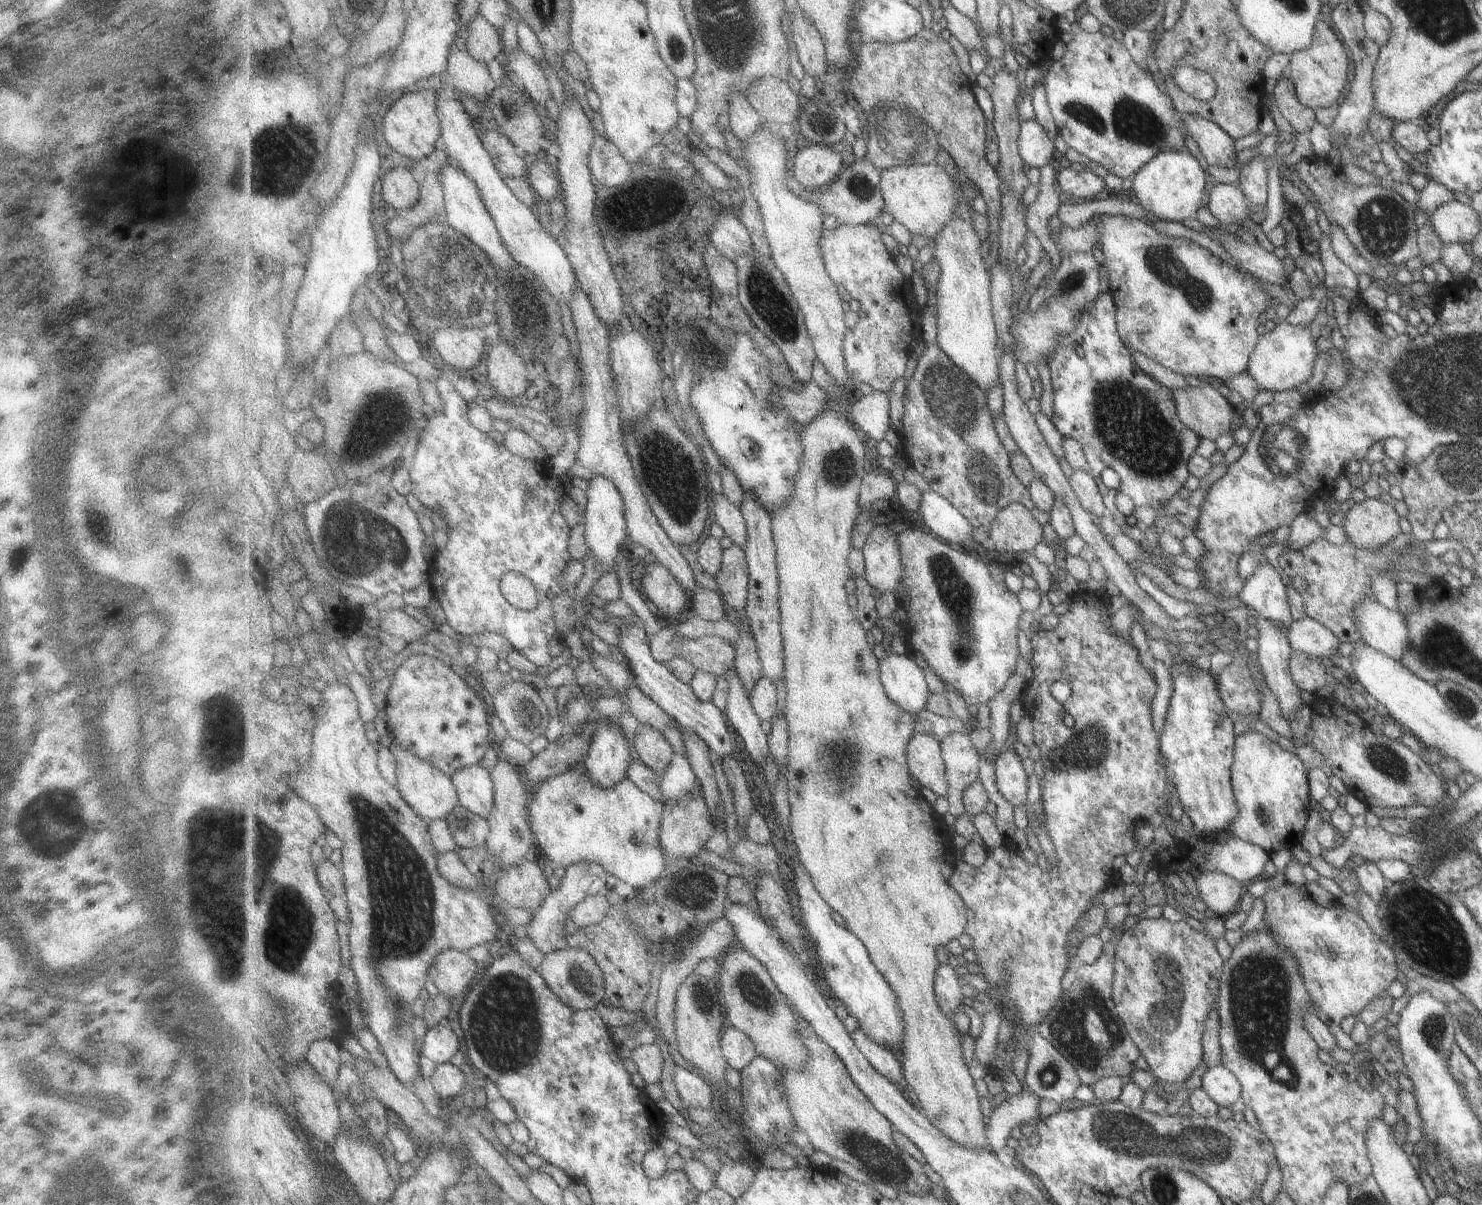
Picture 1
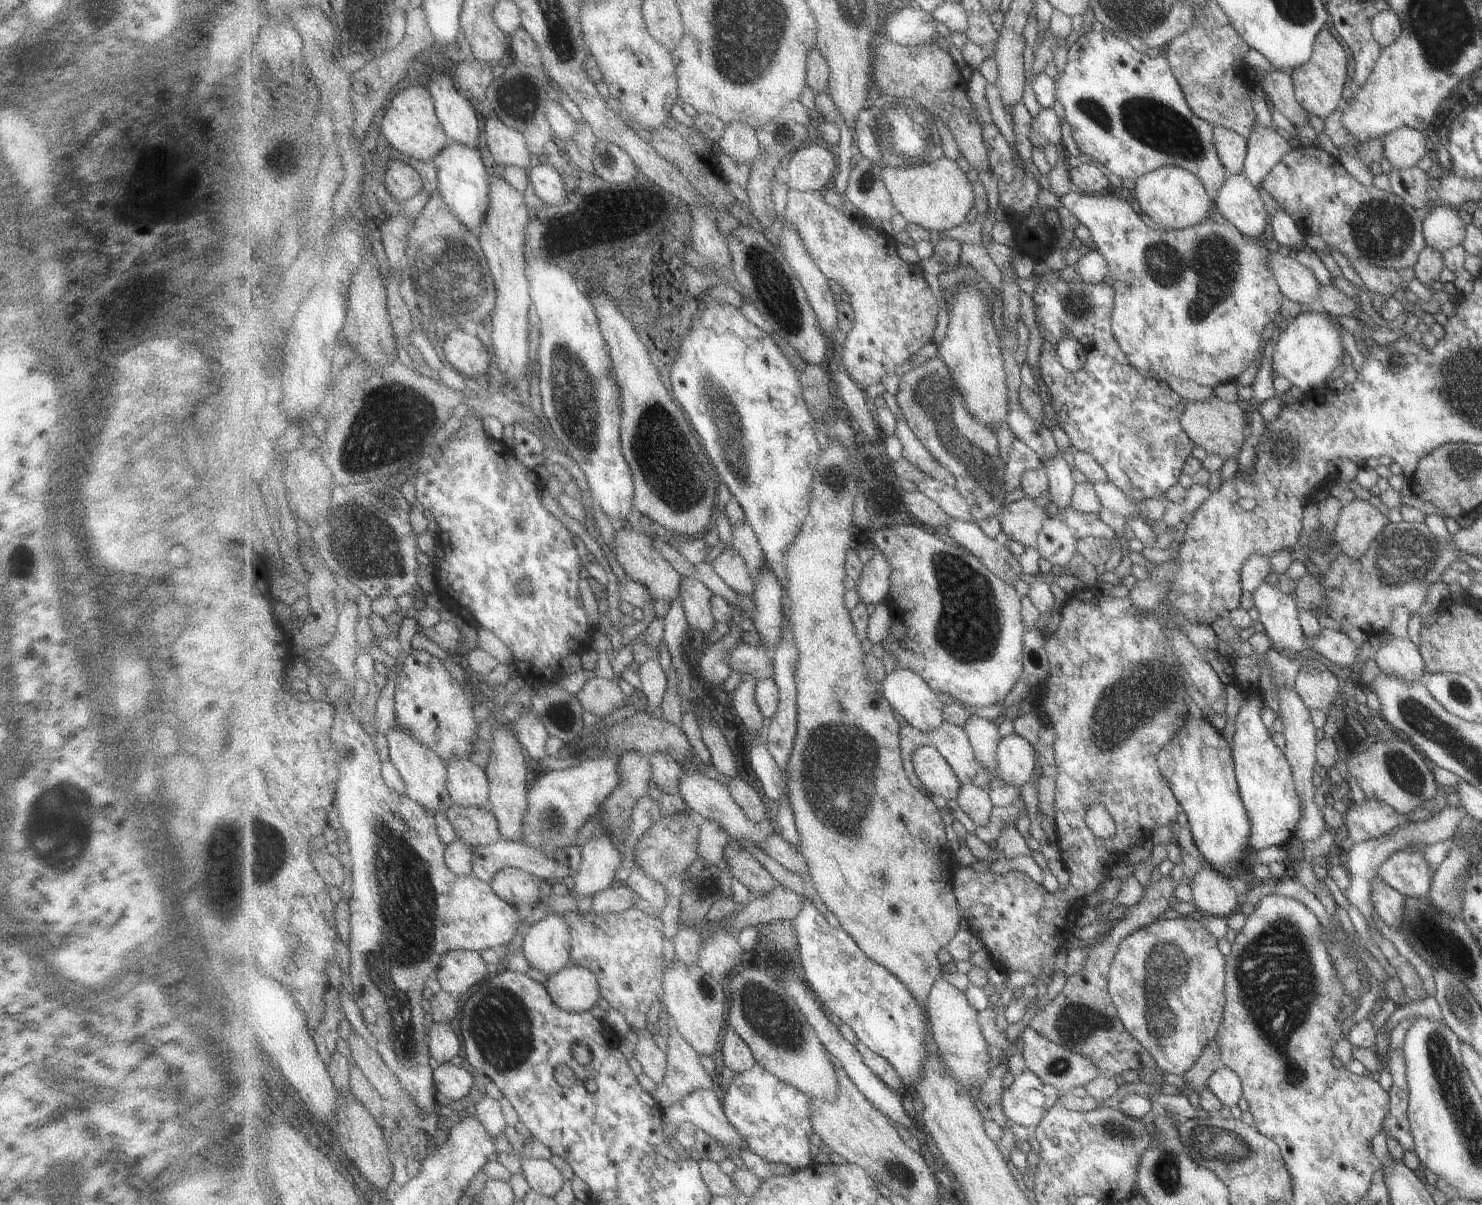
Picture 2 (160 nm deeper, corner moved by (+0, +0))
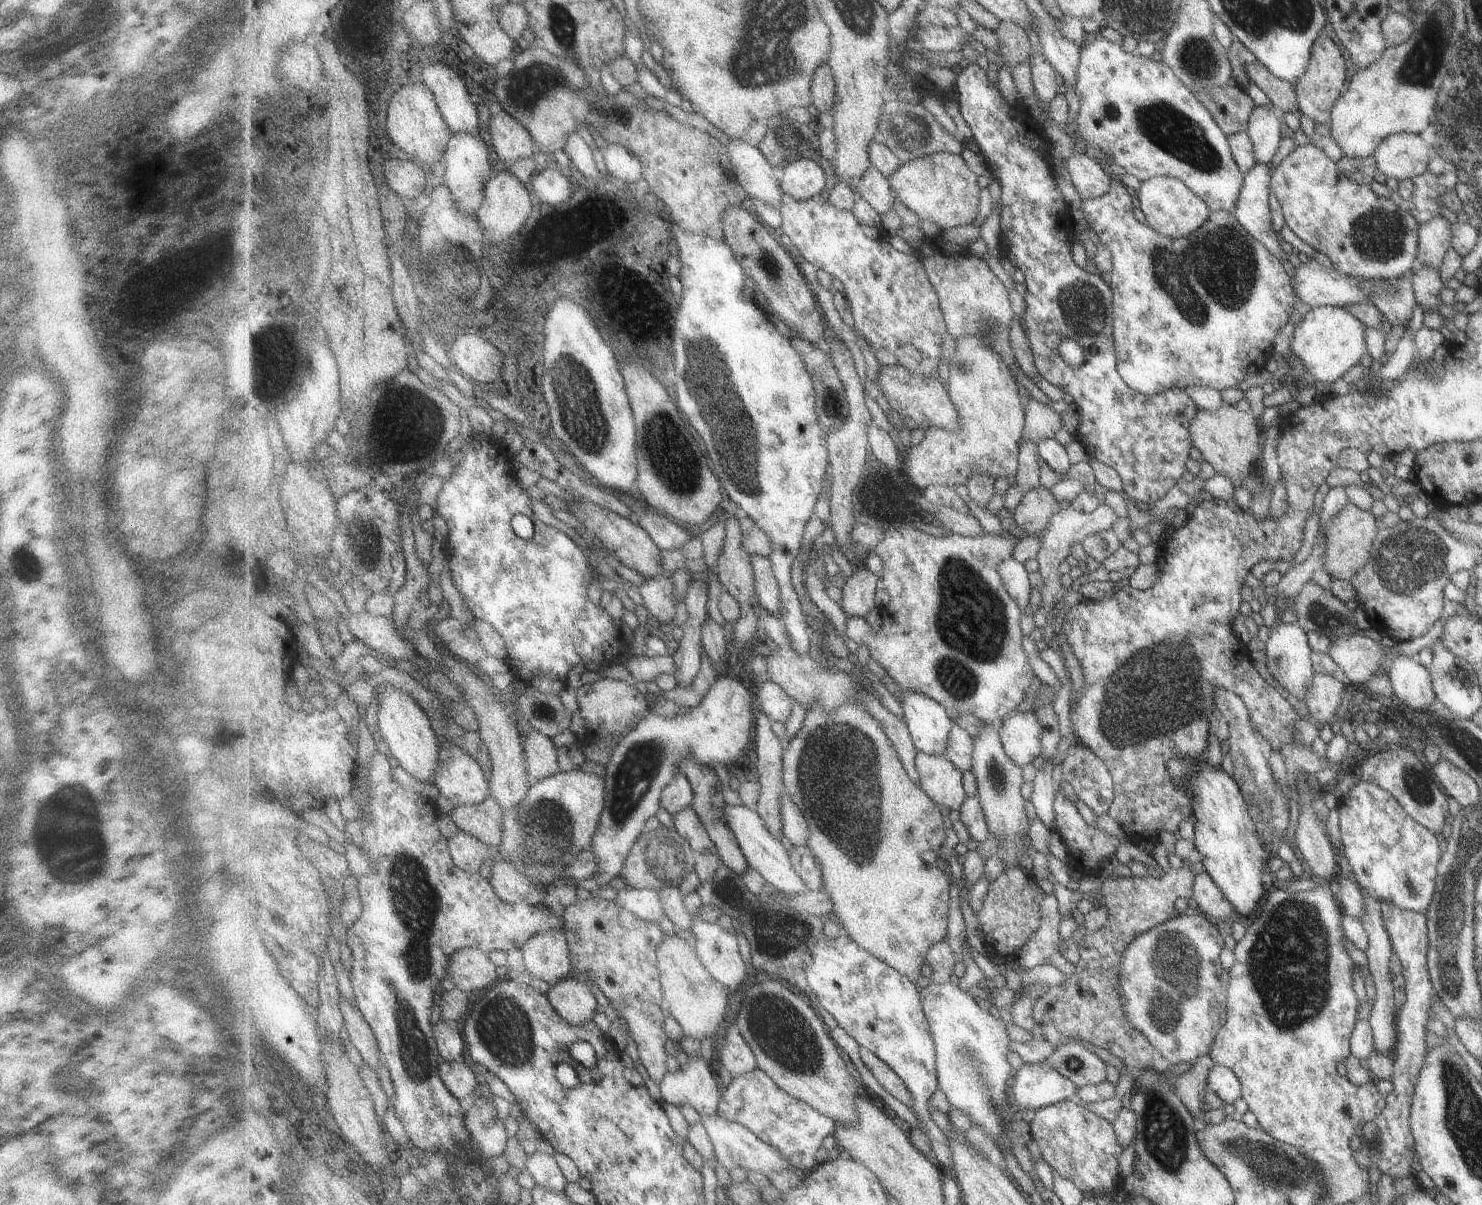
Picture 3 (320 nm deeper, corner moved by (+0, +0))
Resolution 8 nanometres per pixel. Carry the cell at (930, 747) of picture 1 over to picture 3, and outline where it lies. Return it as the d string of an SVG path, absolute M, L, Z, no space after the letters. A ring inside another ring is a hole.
M918 751L916 769L920 776L920 787L938 805L959 811L965 804L968 797L964 789L965 772L949 759Z

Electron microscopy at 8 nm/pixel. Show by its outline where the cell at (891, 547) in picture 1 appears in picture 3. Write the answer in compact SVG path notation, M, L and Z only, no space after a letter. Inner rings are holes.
M866 566L855 567L852 575L842 586L842 597L838 600L841 608L849 617L864 617L867 612L877 609L875 592L881 584L881 578L873 574Z

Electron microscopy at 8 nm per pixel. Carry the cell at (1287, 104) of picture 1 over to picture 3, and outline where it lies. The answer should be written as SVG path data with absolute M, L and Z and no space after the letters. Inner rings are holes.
M1259 63L1244 64L1244 72L1259 90L1267 97L1274 110L1286 113L1297 111L1296 96L1291 83L1275 78L1263 65Z

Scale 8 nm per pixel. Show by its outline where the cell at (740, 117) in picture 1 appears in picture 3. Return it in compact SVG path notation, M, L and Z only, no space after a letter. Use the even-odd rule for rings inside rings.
M731 139L727 146L732 158L737 180L749 196L762 200L778 211L783 206L781 173L774 167L759 147L741 139Z

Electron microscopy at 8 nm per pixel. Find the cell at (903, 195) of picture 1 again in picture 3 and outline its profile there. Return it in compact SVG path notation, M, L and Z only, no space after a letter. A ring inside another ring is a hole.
M940 152L902 164L894 175L887 177L899 200L921 219L938 225L941 230L973 223L980 212L979 176L967 162L948 152Z

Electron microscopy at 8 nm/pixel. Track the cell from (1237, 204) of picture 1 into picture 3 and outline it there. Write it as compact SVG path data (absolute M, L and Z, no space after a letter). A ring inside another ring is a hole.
M1255 163L1244 174L1235 208L1231 212L1251 237L1278 259L1287 260L1288 256L1279 247L1270 223L1268 196L1271 170L1269 163Z

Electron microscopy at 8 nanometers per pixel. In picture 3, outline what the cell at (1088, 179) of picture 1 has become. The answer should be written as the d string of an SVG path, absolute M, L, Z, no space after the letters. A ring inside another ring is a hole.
M1081 149L1068 160L1065 168L1081 200L1094 199L1111 190L1113 175L1107 174L1098 160L1089 158Z

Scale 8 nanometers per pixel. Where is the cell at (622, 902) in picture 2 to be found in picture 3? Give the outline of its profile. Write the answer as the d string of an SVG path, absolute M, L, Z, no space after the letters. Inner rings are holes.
M621 889L617 892L615 902L646 921L659 922L666 914L657 889Z

